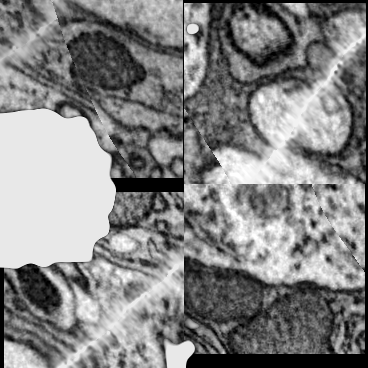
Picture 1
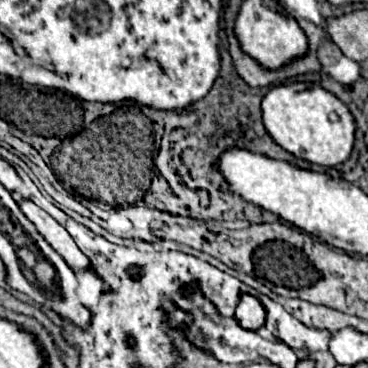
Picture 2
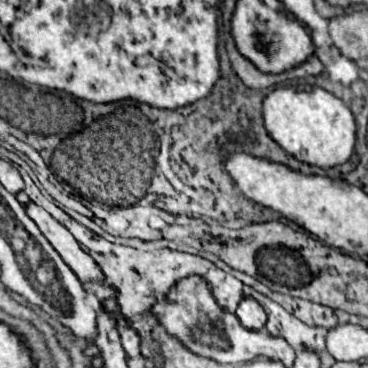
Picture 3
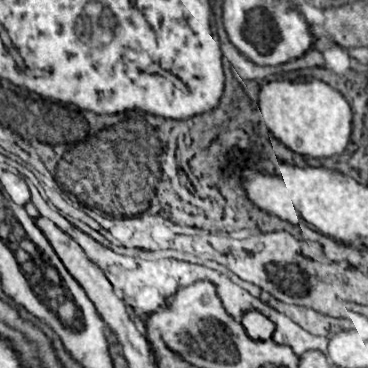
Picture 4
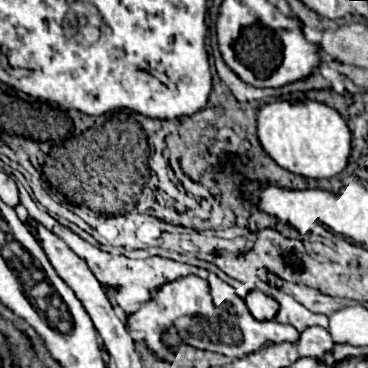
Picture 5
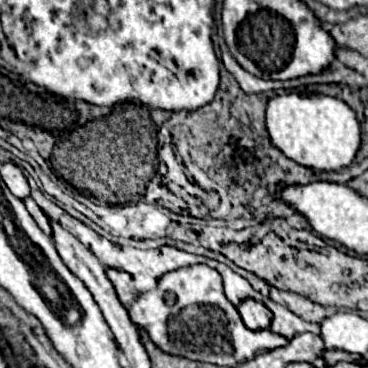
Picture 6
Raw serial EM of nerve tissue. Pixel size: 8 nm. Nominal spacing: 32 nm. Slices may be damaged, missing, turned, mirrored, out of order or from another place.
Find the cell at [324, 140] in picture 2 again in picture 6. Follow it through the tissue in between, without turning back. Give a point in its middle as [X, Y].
[319, 132]

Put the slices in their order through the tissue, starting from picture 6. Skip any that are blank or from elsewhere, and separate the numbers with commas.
6, 5, 4, 3, 2, 1

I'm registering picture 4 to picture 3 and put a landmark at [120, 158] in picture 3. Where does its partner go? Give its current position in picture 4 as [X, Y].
[125, 168]

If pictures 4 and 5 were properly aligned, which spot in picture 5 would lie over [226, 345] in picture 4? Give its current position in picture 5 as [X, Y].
[229, 326]

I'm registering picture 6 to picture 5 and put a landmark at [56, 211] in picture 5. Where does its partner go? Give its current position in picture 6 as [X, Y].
[64, 202]

